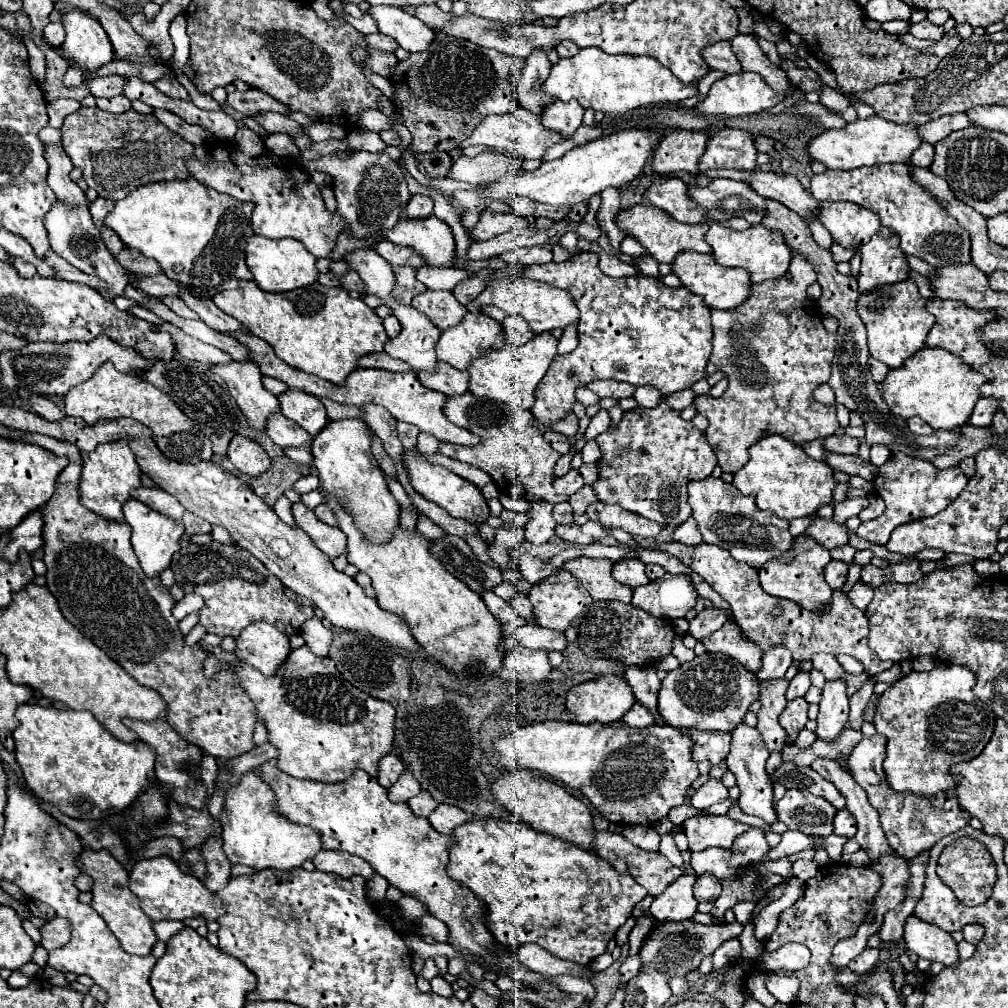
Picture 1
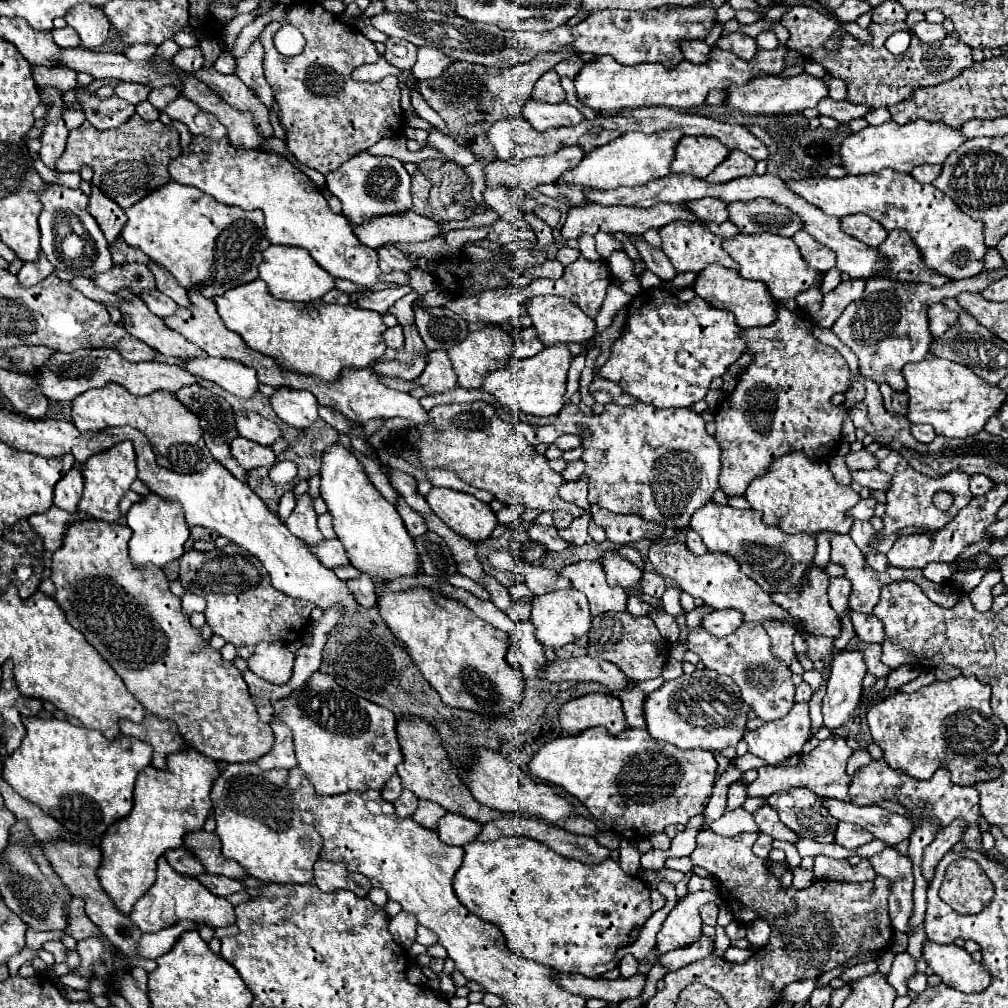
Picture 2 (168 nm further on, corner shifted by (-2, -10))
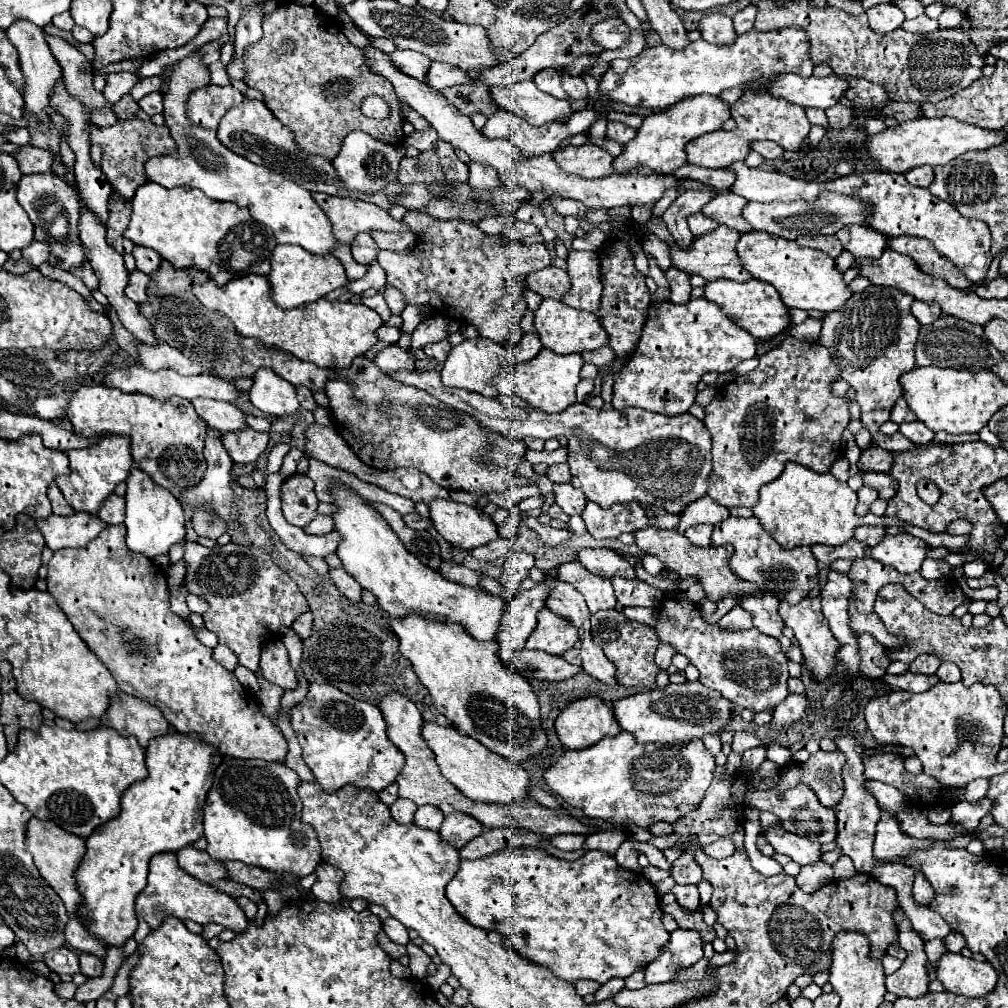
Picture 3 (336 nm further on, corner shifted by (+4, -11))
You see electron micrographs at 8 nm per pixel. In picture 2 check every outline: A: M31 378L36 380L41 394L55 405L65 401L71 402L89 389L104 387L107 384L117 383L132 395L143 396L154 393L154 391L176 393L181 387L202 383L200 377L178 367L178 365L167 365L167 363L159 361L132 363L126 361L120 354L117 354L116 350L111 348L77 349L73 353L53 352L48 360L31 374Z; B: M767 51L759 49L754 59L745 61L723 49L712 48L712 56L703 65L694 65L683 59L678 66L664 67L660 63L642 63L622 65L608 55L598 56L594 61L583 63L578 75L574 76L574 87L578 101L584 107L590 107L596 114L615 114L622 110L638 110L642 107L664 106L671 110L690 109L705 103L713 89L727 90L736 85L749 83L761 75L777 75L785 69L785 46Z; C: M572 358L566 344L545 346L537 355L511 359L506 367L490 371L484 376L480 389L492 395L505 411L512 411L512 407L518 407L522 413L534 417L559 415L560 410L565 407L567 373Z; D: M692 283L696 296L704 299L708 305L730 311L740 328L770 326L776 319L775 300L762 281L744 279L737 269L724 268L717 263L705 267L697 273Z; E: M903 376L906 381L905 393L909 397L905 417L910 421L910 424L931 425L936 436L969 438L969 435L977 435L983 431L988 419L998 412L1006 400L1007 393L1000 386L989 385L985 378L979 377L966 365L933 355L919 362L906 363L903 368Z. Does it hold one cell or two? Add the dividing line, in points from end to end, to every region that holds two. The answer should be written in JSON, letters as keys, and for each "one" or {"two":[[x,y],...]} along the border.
{"A":"one","B":"one","C":"one","D":"one","E":"one"}

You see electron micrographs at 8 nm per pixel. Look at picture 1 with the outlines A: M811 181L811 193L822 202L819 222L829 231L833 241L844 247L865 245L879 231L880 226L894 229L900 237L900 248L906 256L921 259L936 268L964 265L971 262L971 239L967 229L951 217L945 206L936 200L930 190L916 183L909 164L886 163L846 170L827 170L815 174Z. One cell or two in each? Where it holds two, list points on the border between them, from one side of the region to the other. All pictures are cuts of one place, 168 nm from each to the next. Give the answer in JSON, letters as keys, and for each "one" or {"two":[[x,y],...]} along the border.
{"A":{"two":[[822,202],[855,202],[871,210],[879,218],[881,225]]}}

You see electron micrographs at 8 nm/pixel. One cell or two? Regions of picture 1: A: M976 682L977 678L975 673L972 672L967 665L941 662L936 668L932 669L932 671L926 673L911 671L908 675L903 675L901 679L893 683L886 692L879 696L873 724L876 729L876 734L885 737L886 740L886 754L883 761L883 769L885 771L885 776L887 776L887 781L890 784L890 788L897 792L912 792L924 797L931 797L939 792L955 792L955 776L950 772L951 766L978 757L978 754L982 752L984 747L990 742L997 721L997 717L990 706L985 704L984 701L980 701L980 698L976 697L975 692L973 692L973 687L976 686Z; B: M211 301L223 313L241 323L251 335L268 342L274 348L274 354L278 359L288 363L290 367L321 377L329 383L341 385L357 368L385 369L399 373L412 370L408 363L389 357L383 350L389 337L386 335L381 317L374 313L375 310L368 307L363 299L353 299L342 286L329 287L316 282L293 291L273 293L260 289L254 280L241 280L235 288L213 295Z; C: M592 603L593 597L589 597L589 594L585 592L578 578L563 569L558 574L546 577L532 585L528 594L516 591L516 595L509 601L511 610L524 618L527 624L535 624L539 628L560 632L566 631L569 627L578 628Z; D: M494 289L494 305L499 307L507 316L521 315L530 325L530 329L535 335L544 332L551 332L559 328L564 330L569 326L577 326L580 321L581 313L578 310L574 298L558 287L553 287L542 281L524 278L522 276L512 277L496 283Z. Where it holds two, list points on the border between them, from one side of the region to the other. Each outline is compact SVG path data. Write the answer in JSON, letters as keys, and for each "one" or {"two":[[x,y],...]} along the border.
{"A":"one","B":{"two":[[382,351],[363,355],[357,361],[357,367]]},"C":{"two":[[528,594],[527,597],[532,605],[533,623]]},"D":"one"}

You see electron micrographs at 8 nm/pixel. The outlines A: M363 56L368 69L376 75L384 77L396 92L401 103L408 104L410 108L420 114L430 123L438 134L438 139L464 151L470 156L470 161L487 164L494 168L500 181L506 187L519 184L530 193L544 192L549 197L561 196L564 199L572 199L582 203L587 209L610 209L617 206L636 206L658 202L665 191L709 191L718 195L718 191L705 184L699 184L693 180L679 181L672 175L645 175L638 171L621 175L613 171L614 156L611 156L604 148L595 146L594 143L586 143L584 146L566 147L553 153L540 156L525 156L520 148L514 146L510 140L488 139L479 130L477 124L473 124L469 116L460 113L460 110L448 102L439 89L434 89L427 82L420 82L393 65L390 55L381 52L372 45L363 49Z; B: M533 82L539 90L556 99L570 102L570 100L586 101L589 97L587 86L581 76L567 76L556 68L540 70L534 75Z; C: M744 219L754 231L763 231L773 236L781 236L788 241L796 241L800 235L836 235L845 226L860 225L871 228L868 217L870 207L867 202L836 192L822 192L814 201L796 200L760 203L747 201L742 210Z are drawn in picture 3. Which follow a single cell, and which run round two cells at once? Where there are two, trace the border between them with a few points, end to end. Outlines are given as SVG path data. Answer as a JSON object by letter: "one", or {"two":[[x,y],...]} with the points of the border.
{"A":{"two":[[553,153],[552,157],[556,164],[562,170],[575,175],[599,178],[615,174]]},"B":{"two":[[561,73],[561,86],[571,99]]},"C":"one"}

